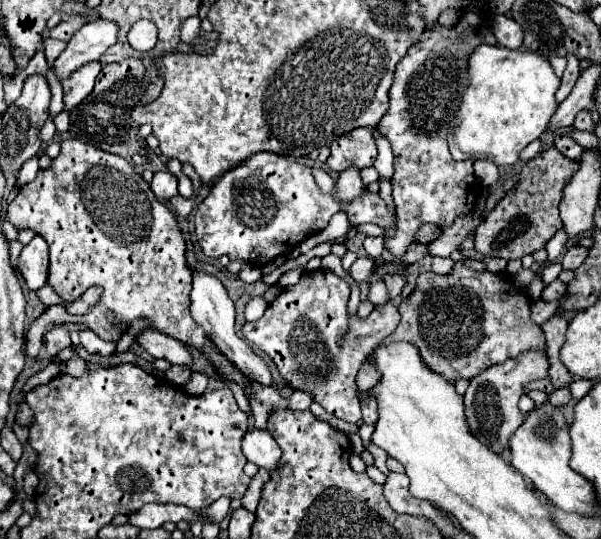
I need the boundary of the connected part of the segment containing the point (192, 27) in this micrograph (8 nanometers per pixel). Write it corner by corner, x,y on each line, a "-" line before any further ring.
189,17
187,21
183,21
183,25
181,25
181,41
185,41
187,45
193,45
193,41
197,37
197,31
199,31
199,25
201,25
199,17

